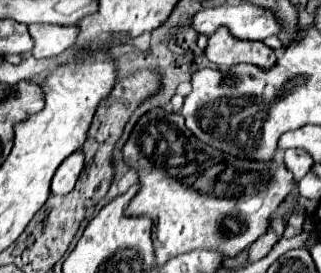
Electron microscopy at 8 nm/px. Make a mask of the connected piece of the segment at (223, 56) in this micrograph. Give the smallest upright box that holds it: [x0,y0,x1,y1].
[205,29,277,69]

